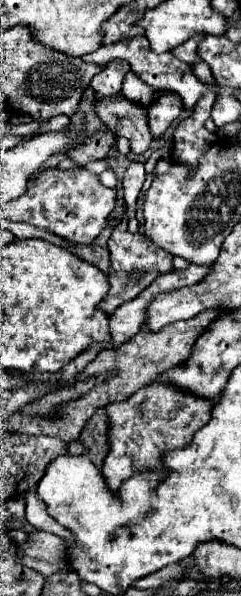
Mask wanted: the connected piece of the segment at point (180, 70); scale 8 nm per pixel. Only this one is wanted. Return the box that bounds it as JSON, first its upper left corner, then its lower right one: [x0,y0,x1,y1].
[82,35,208,109]

